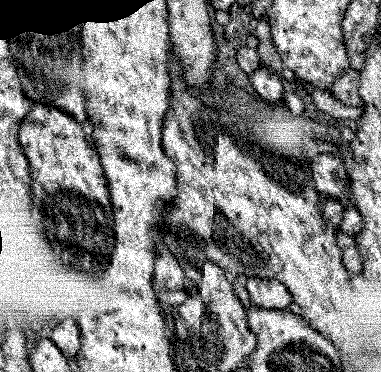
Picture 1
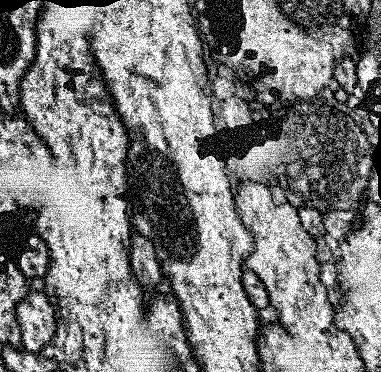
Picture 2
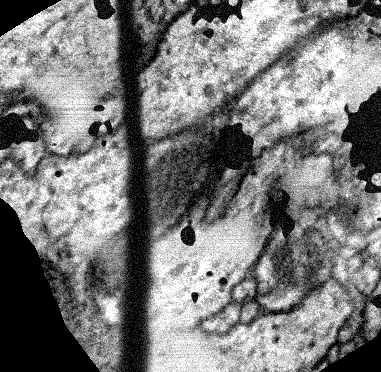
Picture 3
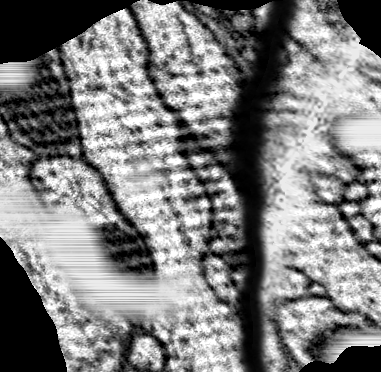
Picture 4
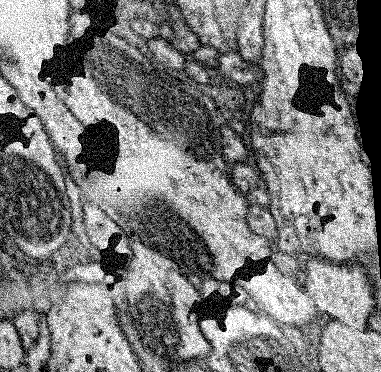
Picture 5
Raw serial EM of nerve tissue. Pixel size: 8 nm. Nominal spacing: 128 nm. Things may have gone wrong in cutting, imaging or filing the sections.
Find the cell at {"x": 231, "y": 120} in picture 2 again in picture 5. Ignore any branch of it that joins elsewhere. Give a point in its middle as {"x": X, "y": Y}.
{"x": 164, "y": 52}

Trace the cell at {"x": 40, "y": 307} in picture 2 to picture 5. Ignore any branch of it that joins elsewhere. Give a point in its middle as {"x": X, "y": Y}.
{"x": 4, "y": 343}

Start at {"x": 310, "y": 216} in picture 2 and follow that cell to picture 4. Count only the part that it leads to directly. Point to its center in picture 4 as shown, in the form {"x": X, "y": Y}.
{"x": 330, "y": 188}

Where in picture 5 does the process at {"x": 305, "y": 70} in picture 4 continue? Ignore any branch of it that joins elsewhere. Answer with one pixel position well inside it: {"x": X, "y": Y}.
{"x": 231, "y": 64}

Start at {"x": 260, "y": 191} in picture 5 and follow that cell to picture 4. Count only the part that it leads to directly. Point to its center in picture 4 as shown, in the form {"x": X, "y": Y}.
{"x": 357, "y": 193}

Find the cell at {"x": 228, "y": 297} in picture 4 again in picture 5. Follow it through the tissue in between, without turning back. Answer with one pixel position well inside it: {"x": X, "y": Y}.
{"x": 101, "y": 229}

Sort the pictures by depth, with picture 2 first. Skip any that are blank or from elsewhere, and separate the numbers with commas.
2, 3, 4, 1, 5

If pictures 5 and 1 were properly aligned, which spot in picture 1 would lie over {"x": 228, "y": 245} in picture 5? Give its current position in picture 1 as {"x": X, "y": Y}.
{"x": 274, "y": 243}

